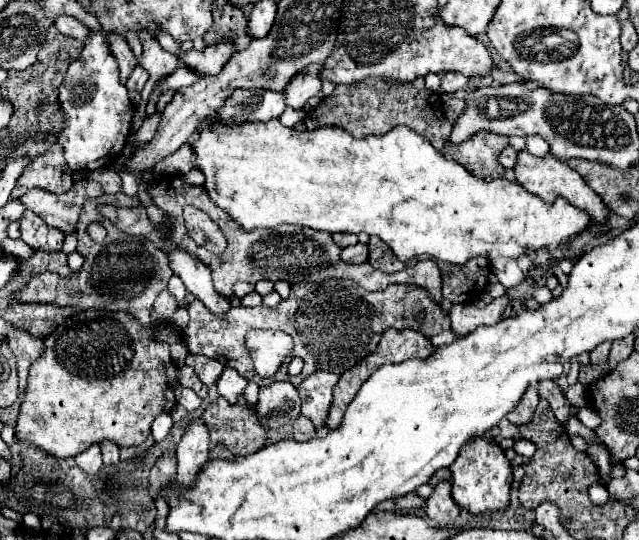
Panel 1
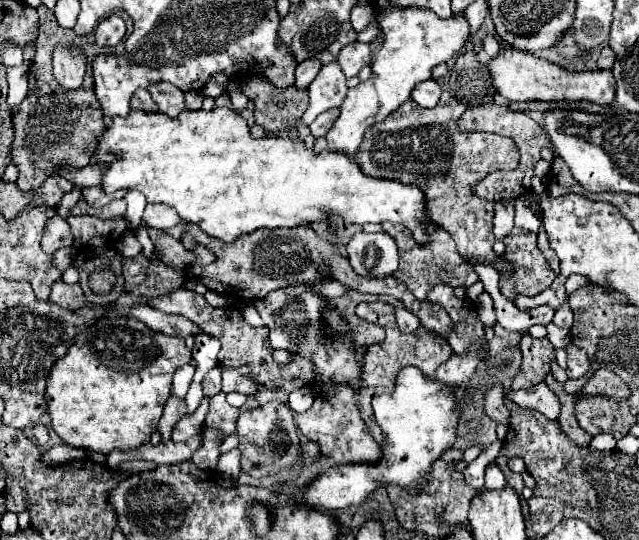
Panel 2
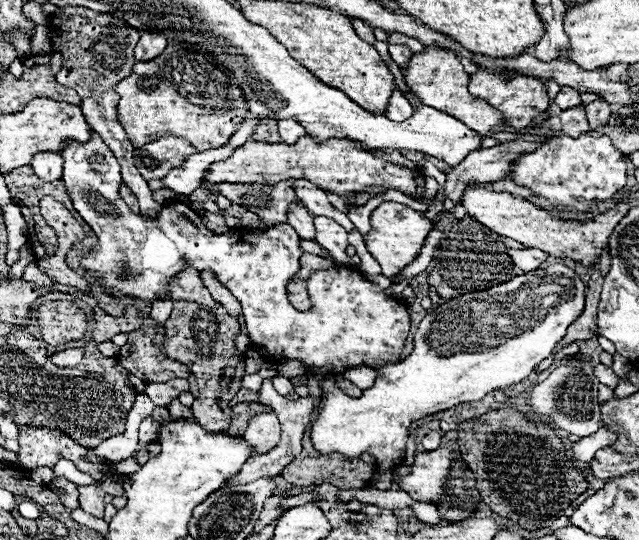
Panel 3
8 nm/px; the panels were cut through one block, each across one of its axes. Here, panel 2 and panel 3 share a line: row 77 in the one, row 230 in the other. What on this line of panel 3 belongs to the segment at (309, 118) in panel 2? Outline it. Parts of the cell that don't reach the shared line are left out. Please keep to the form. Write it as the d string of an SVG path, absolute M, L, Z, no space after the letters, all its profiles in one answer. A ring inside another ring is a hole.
M316 216L314 226L316 226L316 242L332 254L334 262L342 266L350 264L350 256L346 254L346 246L348 246L346 230L326 216Z

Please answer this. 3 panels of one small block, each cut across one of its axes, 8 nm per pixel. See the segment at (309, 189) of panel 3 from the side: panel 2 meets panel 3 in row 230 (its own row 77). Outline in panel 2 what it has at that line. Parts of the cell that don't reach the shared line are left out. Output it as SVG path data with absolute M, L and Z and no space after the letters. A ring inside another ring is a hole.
M352 42L350 46L342 48L336 62L340 64L342 72L346 74L346 78L356 76L362 66L370 66L372 64L372 46L370 44L362 44L362 42Z

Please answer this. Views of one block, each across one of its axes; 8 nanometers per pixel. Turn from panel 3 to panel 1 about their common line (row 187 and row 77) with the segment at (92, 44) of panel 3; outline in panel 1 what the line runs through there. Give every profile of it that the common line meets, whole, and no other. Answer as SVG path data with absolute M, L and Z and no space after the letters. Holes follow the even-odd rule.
M136 66L136 68L132 70L128 82L126 82L126 88L132 90L132 92L140 92L140 90L144 88L146 80L148 80L148 72L146 72L142 66Z

